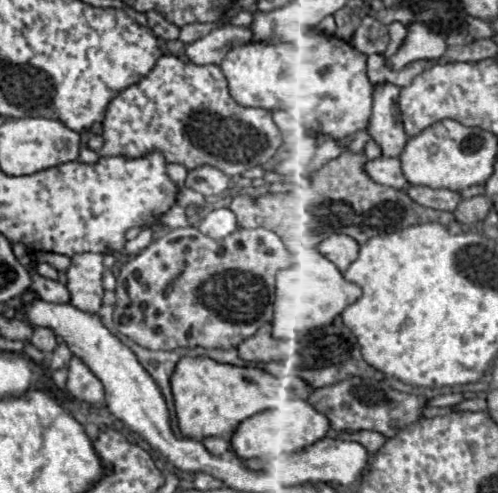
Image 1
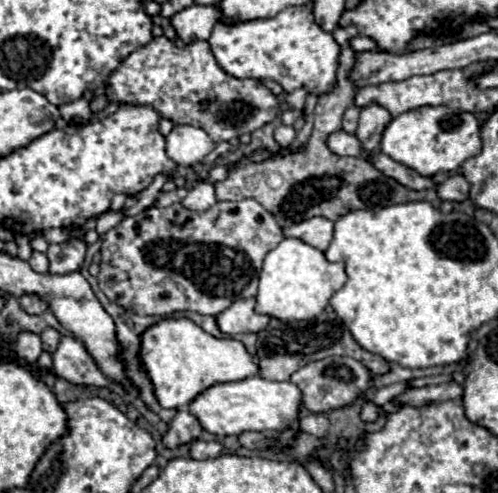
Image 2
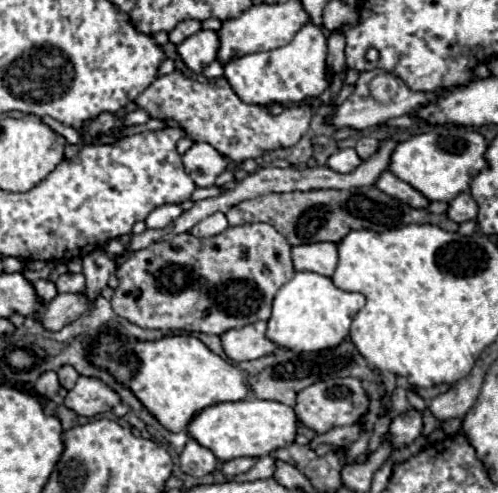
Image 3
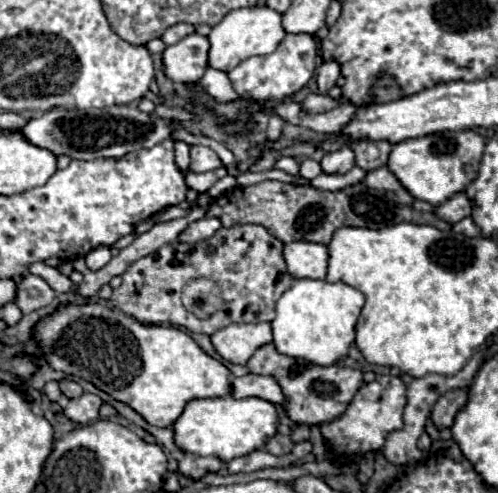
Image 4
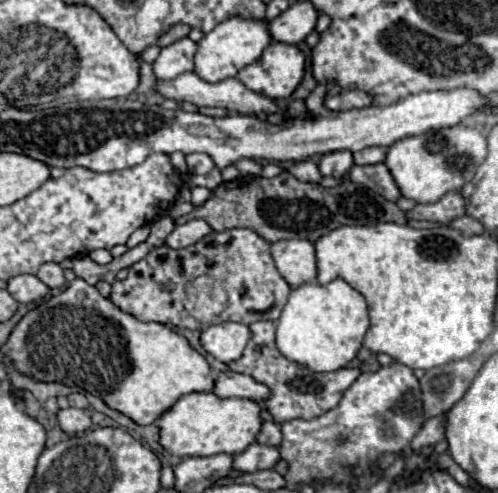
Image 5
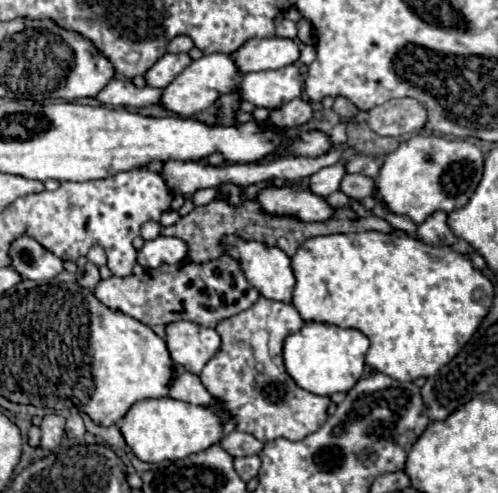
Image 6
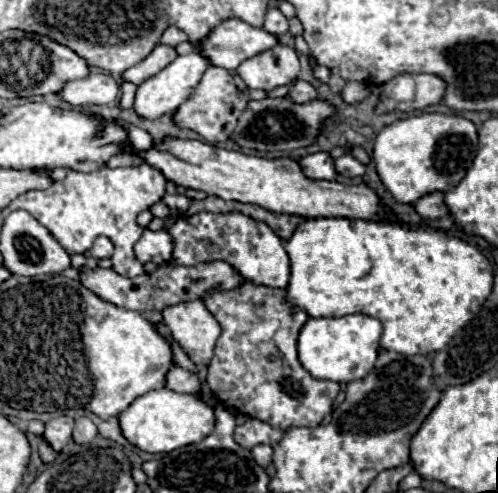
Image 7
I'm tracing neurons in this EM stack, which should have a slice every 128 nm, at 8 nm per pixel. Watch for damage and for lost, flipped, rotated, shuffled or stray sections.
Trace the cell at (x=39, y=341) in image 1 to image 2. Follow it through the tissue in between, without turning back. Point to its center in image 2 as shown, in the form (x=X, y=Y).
(x=33, y=305)

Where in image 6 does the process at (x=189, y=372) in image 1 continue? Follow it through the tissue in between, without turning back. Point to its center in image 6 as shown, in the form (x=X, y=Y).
(x=54, y=347)

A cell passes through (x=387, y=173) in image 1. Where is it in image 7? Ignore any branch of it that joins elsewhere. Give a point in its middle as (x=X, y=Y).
(x=319, y=165)

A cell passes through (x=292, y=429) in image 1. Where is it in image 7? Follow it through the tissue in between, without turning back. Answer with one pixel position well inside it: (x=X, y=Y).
(x=162, y=421)

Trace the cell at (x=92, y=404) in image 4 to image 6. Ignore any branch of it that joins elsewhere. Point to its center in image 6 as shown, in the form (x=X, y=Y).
(x=53, y=427)

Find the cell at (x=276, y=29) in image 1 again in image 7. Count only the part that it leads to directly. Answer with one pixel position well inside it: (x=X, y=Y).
(x=167, y=92)

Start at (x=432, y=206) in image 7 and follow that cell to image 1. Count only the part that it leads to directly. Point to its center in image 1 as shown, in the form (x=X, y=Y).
(x=471, y=211)

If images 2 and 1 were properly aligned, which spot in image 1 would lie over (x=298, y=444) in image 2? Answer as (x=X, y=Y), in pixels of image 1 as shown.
(x=313, y=463)

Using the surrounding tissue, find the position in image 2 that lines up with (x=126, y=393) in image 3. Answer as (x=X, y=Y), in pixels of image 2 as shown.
(x=111, y=369)

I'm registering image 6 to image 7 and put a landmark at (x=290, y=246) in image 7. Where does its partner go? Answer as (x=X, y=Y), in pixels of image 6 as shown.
(x=288, y=260)

